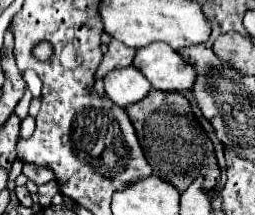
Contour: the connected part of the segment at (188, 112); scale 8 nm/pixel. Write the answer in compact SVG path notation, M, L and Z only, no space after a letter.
M150 91L138 105L126 109L128 117L138 125L136 135L144 149L148 163L154 169L154 175L176 185L182 193L194 181L194 177L204 175L208 179L208 189L214 189L220 179L220 169L214 157L214 147L206 137L204 129L196 121L188 99L176 91Z

